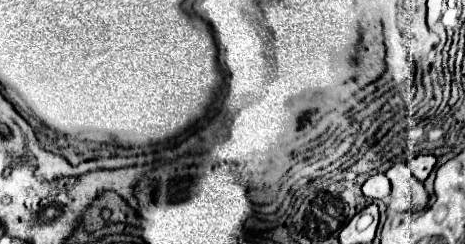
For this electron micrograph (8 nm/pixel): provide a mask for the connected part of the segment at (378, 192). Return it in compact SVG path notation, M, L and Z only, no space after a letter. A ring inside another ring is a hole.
M376 173L366 179L366 183L362 185L362 193L370 199L386 199L390 195L390 181L384 173Z

